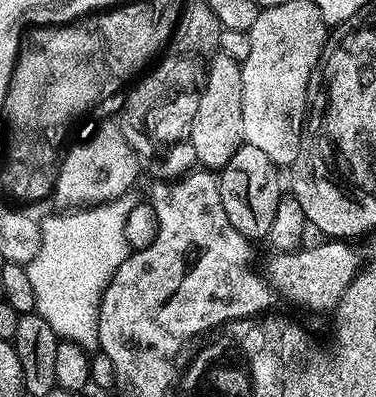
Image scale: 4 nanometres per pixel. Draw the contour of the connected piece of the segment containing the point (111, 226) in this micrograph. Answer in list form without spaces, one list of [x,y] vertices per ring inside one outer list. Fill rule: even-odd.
[[[134,193],[122,195],[111,203],[100,203],[97,207],[74,209],[69,213],[54,213],[45,220],[41,220],[42,240],[40,253],[32,257],[30,263],[25,264],[28,281],[32,281],[32,293],[36,293],[37,314],[52,325],[59,340],[75,343],[87,353],[98,347],[98,314],[104,293],[120,265],[131,254],[132,248],[126,242],[125,225],[128,213],[132,213],[134,206],[139,203],[139,196]]]

